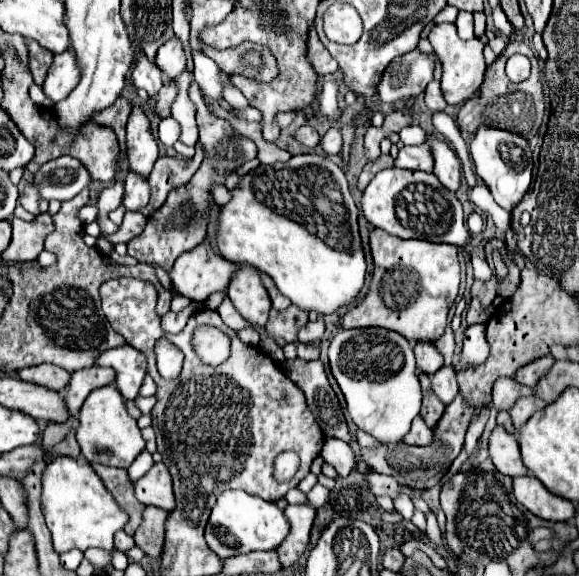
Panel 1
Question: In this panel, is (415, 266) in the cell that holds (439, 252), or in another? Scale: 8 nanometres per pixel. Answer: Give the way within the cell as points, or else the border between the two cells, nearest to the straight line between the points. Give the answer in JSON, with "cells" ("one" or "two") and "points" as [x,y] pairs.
{"cells":"one","points":[[428,265]]}

